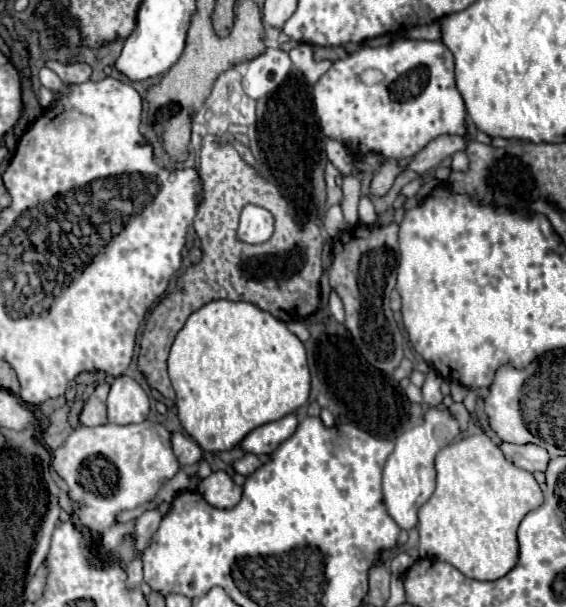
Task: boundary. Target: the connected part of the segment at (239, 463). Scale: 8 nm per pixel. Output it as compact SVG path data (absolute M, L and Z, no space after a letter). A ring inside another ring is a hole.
M245 453L245 457L241 457L241 459L237 459L235 463L233 463L233 469L235 469L235 473L241 473L241 475L251 475L257 467L261 467L263 463L267 461L267 455L253 455L253 453Z

